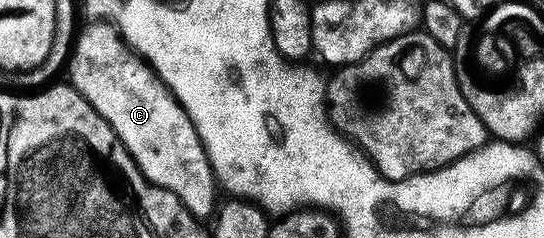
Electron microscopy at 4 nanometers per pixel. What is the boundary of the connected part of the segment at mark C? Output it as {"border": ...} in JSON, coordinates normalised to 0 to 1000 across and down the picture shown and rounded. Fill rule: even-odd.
{"border":[[[165,97],[158,126],[142,143],[125,244],[125,307],[129,290],[127,353],[162,433],[169,433],[184,487],[213,550],[213,567],[228,601],[228,618],[254,689],[254,714],[283,777],[316,803],[346,870],[353,908],[379,920],[397,878],[393,861],[393,794],[397,798],[397,731],[386,697],[368,567],[357,529],[357,500],[347,492],[342,458],[313,387],[313,370],[290,328],[290,311],[224,168],[208,97]]]}

